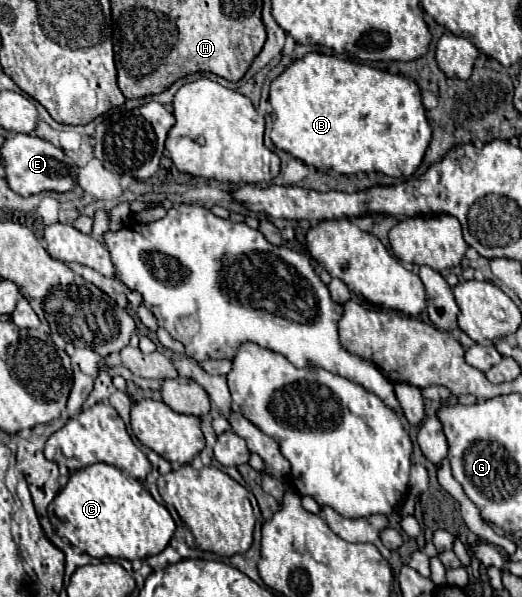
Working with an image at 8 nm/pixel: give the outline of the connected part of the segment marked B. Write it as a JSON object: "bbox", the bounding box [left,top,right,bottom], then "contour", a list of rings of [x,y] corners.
{"bbox":[270,51,432,177],"contour":[[[318,51],[292,61],[282,71],[282,75],[272,81],[270,103],[274,109],[274,125],[270,135],[274,145],[288,151],[302,163],[316,167],[318,171],[330,169],[342,175],[380,171],[388,177],[410,177],[418,169],[432,137],[432,127],[426,119],[426,109],[420,97],[420,87],[412,79]]]}

